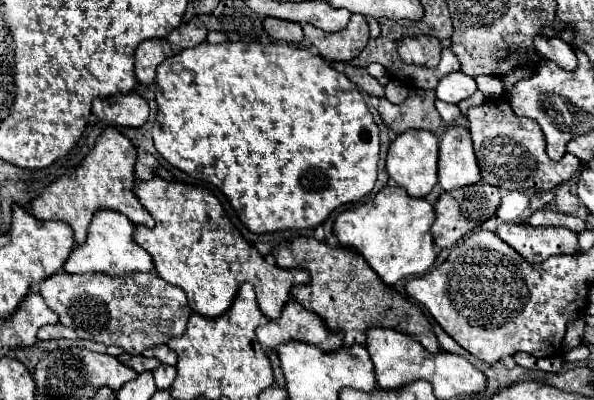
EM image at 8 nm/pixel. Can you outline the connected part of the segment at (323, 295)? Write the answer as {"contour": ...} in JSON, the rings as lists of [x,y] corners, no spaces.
{"contour":[[[303,235],[279,245],[273,251],[275,253],[271,255],[279,267],[303,267],[309,271],[311,281],[307,285],[295,285],[291,297],[305,309],[315,311],[327,323],[327,327],[343,329],[343,341],[347,345],[365,345],[365,333],[369,327],[391,327],[413,335],[413,339],[419,341],[429,353],[441,351],[437,337],[431,331],[431,323],[427,321],[423,311],[415,303],[403,299],[393,287],[385,285],[377,277],[377,273],[373,273],[359,251],[341,245],[331,247],[329,243],[319,243],[317,239],[309,239]]]}

